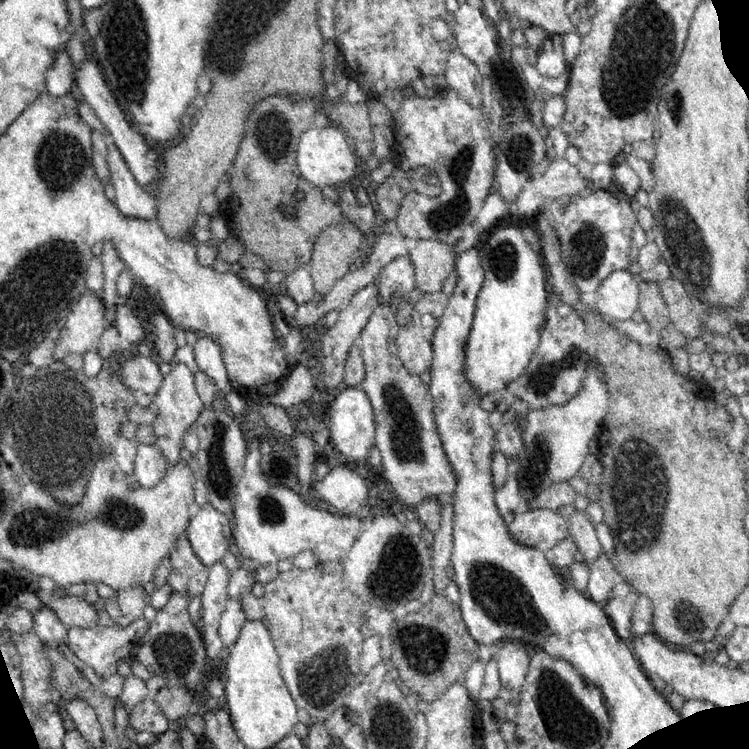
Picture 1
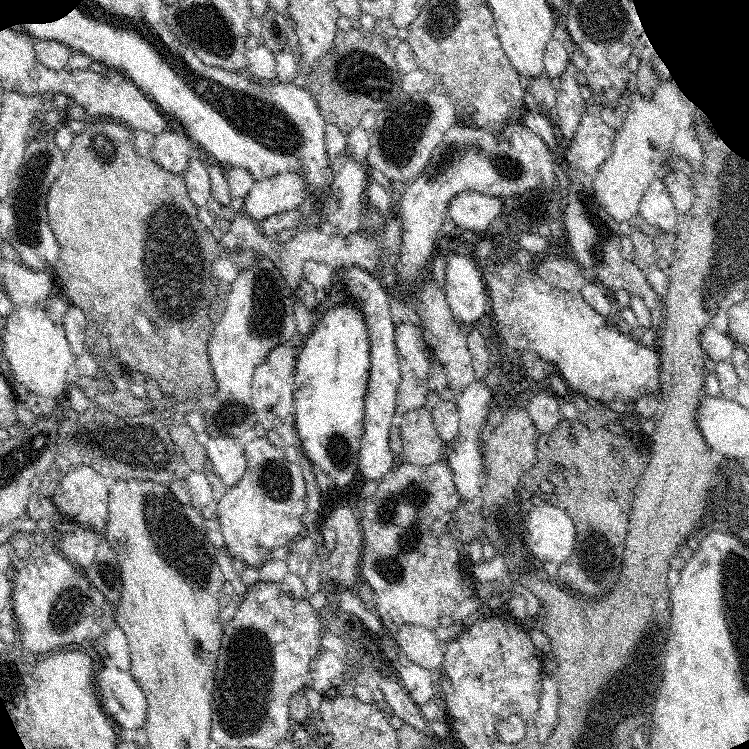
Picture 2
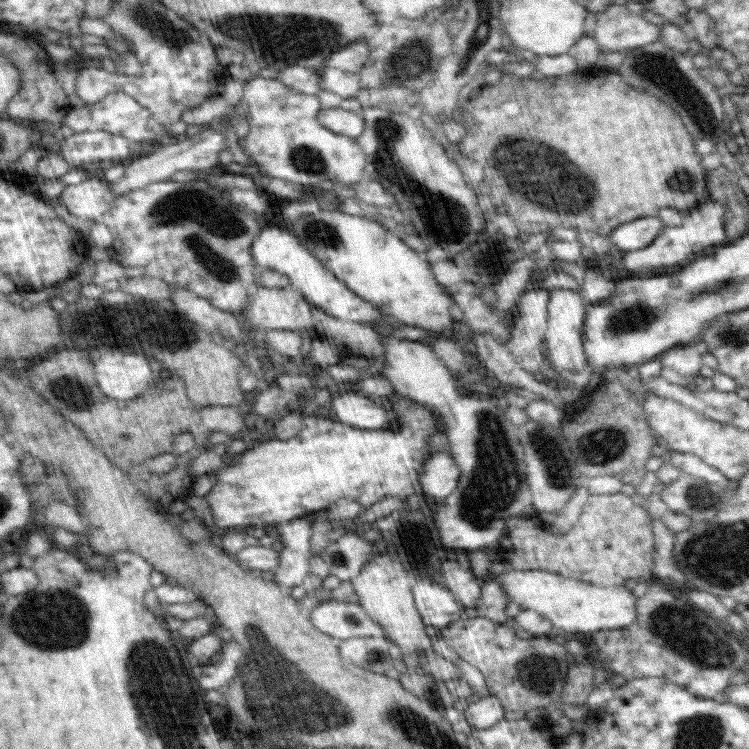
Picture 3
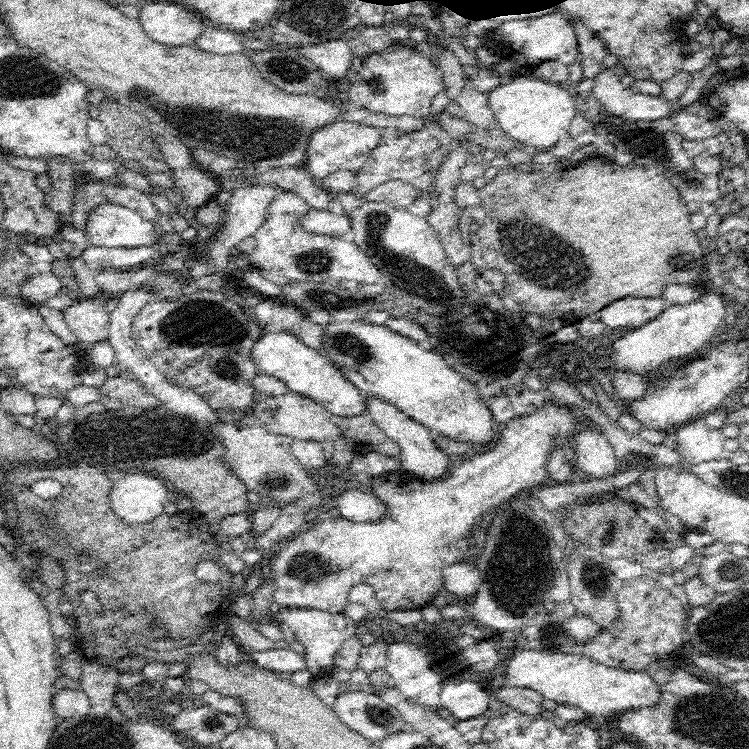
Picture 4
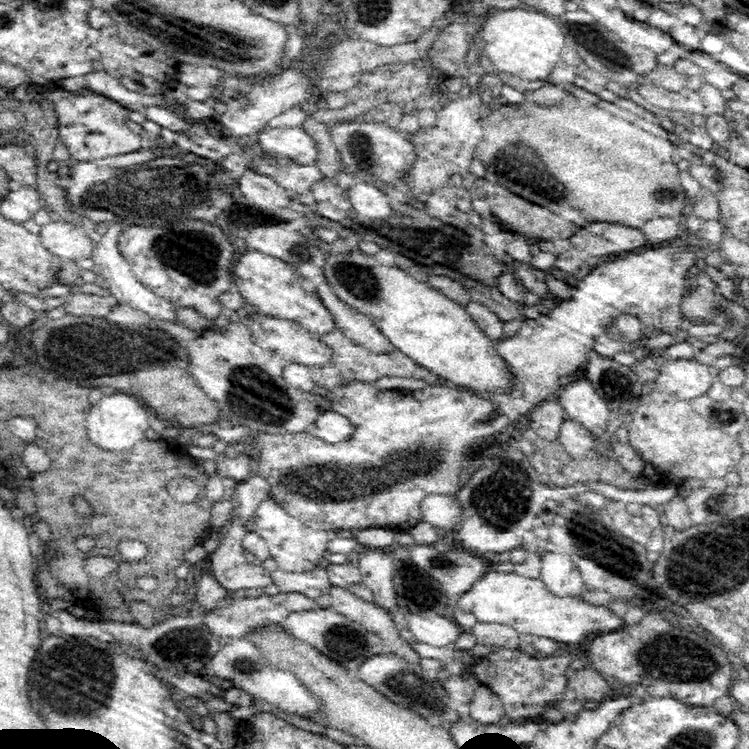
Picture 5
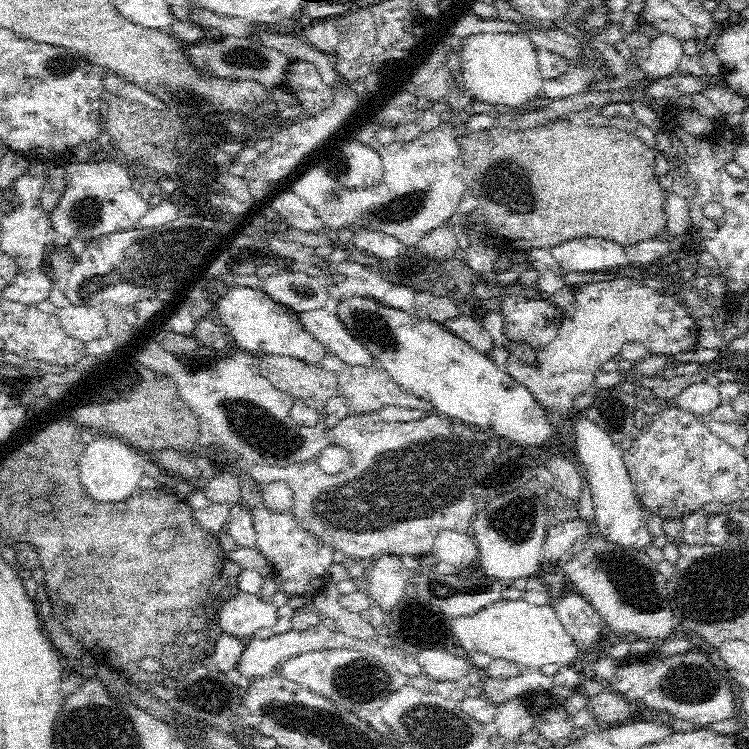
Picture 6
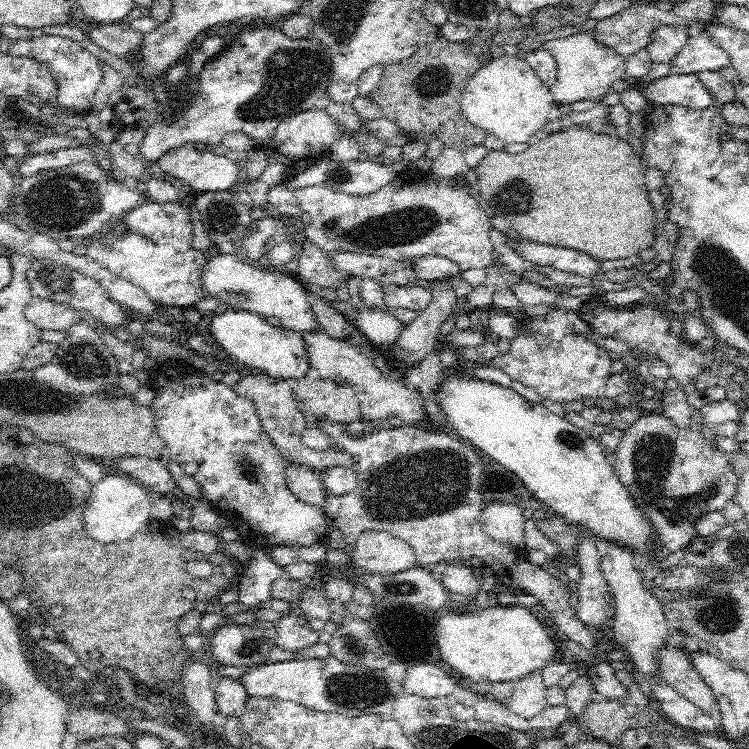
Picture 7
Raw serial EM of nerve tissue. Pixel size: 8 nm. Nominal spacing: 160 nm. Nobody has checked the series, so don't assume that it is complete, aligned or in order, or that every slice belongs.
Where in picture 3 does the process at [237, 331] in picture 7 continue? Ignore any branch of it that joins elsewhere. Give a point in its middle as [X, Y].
[275, 250]

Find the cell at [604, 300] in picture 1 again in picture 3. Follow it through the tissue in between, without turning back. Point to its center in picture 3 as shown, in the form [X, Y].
[350, 125]

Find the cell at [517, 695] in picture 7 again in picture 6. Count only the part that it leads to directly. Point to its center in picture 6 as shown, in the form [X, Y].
[512, 718]

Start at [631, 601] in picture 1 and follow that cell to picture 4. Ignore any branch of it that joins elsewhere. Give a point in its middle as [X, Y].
[632, 313]

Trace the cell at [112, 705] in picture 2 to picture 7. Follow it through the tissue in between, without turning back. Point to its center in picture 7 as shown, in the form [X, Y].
[107, 0]

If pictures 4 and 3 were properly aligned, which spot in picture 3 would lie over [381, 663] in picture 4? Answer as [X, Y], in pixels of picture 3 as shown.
[347, 566]

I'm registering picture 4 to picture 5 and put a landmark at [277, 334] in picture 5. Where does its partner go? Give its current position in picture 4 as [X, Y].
[291, 416]

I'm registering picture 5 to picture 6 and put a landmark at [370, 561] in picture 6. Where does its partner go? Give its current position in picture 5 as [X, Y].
[359, 530]

